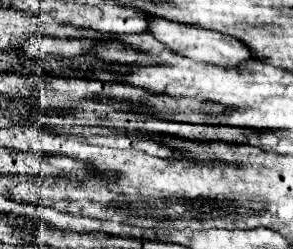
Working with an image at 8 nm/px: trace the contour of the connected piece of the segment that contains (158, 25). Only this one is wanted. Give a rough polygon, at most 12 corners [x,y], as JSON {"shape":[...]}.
{"shape":[[149,18],[175,54],[219,68],[255,58],[227,34]]}

